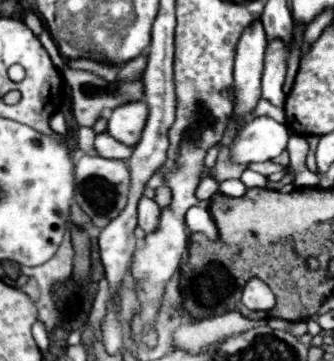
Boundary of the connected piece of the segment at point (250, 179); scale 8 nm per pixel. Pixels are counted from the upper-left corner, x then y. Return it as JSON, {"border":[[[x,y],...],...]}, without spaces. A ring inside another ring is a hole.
{"border":[[[248,168],[242,172],[242,178],[240,180],[246,184],[246,188],[264,188],[266,182],[268,182],[262,174],[258,174],[254,170],[248,170]]]}

